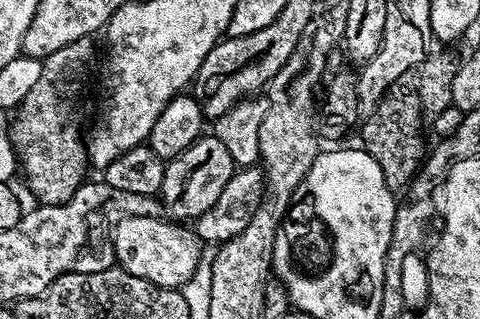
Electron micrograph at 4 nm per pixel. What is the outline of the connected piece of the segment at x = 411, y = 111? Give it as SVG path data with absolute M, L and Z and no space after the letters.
M410 75L393 82L393 86L389 86L387 93L377 102L373 112L362 121L361 147L371 155L373 162L377 162L377 166L381 166L381 174L385 174L385 182L392 190L406 189L425 159L423 123L425 117L419 97L419 85Z

